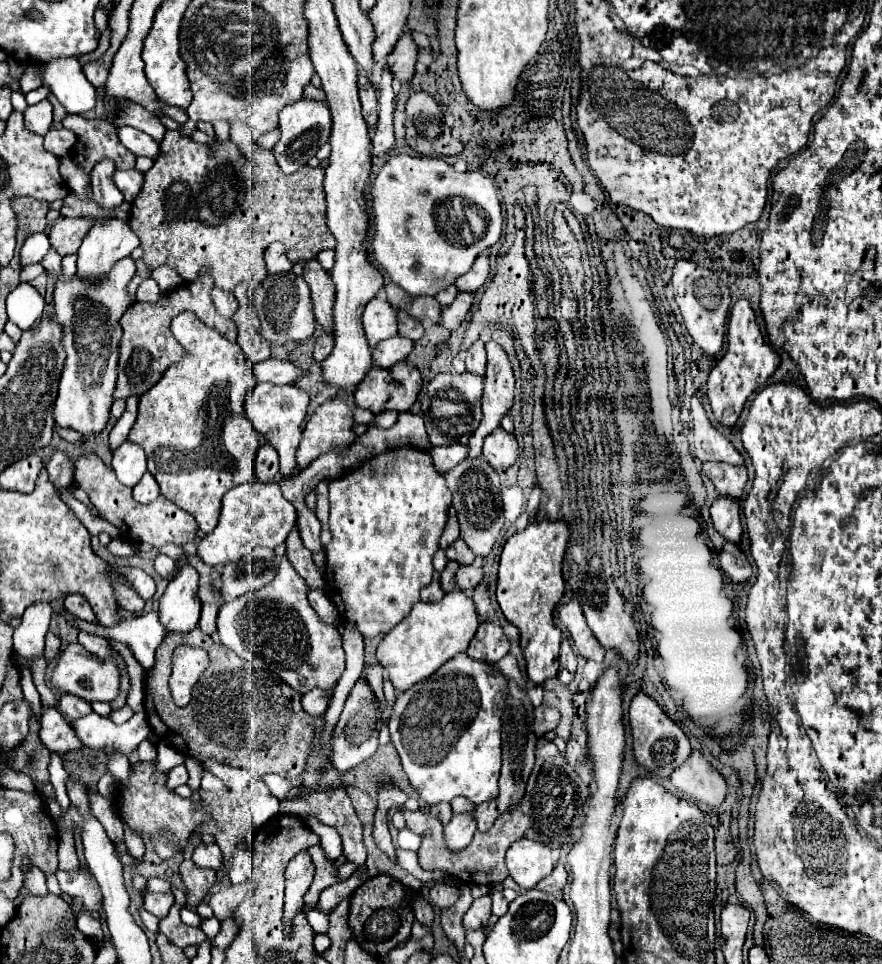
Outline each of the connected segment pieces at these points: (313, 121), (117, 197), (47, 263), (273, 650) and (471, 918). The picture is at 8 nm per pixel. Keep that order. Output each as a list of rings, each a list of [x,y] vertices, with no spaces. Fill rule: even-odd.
[[[300,100],[294,104],[288,104],[284,110],[280,110],[280,120],[278,120],[278,130],[280,130],[280,140],[272,148],[278,166],[282,168],[284,174],[294,174],[300,166],[308,164],[312,156],[316,156],[318,148],[328,142],[330,136],[330,108],[322,102],[316,100]]]
[[[102,160],[92,170],[92,200],[104,210],[114,210],[124,202],[122,192],[116,188],[112,176],[116,166],[110,160]]]
[[[50,248],[48,254],[40,260],[40,264],[44,266],[46,272],[60,272],[60,262],[62,262],[62,256],[54,248]]]
[[[284,558],[280,570],[268,586],[226,602],[218,614],[220,642],[256,668],[268,668],[294,690],[324,688],[332,692],[344,672],[344,650],[338,628],[318,618],[308,604],[308,586]]]
[[[482,896],[482,898],[474,900],[472,906],[468,908],[468,912],[462,918],[464,928],[466,930],[482,930],[482,928],[486,928],[488,920],[490,920],[490,906],[492,906],[490,896]]]

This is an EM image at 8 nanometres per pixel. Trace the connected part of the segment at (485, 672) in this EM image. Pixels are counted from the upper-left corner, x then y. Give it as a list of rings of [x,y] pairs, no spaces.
[[[468,654],[454,656],[428,680],[414,684],[408,692],[402,692],[396,698],[392,708],[392,716],[388,722],[392,744],[396,746],[404,772],[412,784],[412,788],[420,794],[420,798],[428,804],[450,802],[456,796],[464,796],[474,804],[482,804],[488,800],[496,800],[498,796],[498,776],[502,764],[502,712],[506,698],[506,676],[500,674],[492,664],[472,660]]]

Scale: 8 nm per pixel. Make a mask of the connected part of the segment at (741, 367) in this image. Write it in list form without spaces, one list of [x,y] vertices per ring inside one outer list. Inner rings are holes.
[[[744,298],[738,300],[734,304],[730,324],[728,324],[728,352],[712,368],[708,376],[708,400],[710,400],[716,420],[722,426],[734,426],[750,394],[764,386],[764,382],[774,374],[778,364],[780,364],[780,358],[776,350],[764,342],[748,300]]]

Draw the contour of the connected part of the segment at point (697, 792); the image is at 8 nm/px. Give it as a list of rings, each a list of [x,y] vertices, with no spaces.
[[[694,750],[686,764],[672,772],[670,780],[682,796],[710,808],[722,804],[726,796],[724,776],[702,756],[700,750]]]

